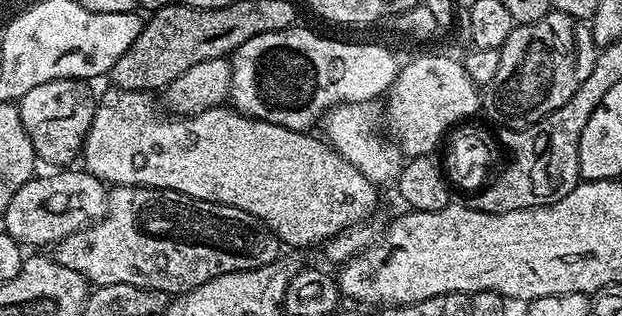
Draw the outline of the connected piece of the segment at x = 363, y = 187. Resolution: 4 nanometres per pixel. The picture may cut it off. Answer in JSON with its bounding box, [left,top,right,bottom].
[83,88,377,248]

